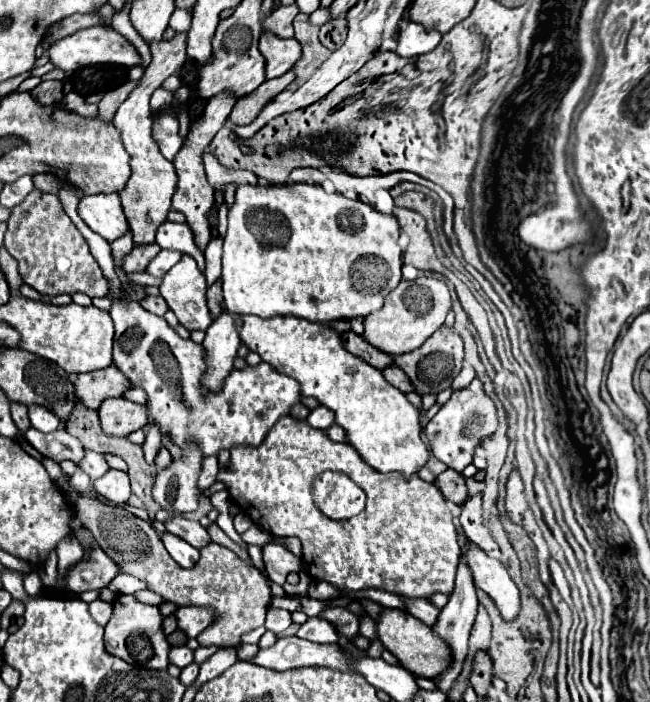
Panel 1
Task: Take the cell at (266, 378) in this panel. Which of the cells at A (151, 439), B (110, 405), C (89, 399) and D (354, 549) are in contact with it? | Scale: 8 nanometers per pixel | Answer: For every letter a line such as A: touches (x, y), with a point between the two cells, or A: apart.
A: touches (159, 427)
B: touches (147, 414)
C: touches (123, 373)
D: touches (264, 435)

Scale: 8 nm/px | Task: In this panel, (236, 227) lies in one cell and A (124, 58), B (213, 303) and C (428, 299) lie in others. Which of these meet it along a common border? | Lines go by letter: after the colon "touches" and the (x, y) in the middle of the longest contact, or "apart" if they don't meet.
A: apart
B: touches (221, 289)
C: touches (383, 302)

